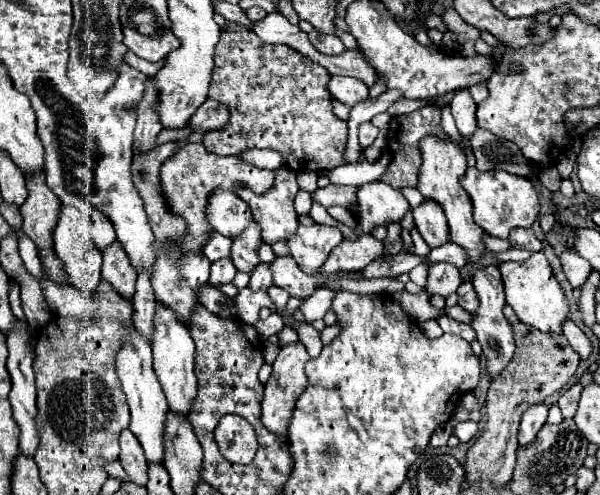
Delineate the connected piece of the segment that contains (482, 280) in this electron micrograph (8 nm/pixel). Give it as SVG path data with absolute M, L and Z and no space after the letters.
M490 264L484 270L478 270L472 274L472 284L474 290L480 298L480 308L476 310L472 318L472 328L476 330L476 338L482 344L482 352L486 356L486 366L490 376L498 376L500 370L504 370L514 354L514 338L512 338L512 328L508 324L508 320L502 314L502 308L506 304L504 300L504 288L502 288L502 276L498 266Z

